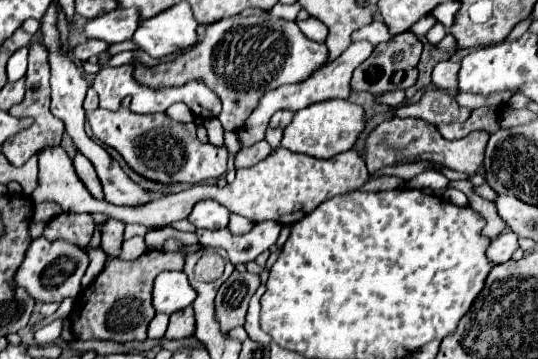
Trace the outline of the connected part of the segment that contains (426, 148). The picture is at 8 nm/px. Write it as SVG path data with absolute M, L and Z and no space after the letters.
M393 118L393 120L379 124L369 134L365 162L367 162L367 170L371 174L383 166L417 162L417 160L431 160L431 162L437 162L445 168L473 176L483 162L483 152L485 152L487 140L489 140L489 134L469 134L461 140L445 140L437 134L437 128L433 128L429 122L423 122L417 118Z

